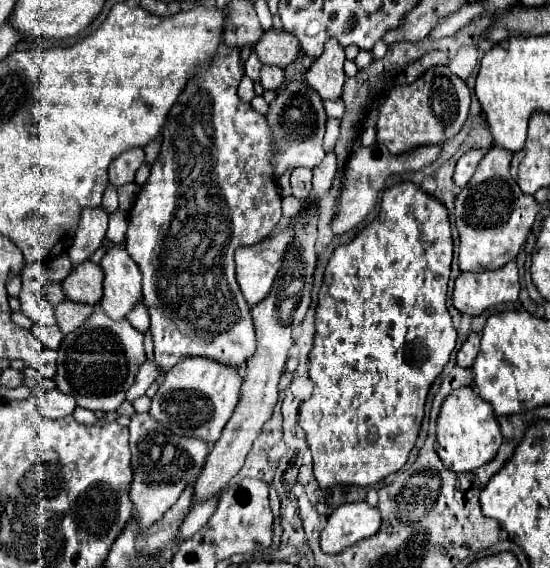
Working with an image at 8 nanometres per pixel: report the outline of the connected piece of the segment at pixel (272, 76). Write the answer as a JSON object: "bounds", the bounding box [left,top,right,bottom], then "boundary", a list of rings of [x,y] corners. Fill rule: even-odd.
{"bounds":[260,65,284,91],"boundary":[[[262,65],[262,69],[260,69],[260,83],[262,83],[264,89],[278,91],[284,85],[284,71],[280,67]]]}

